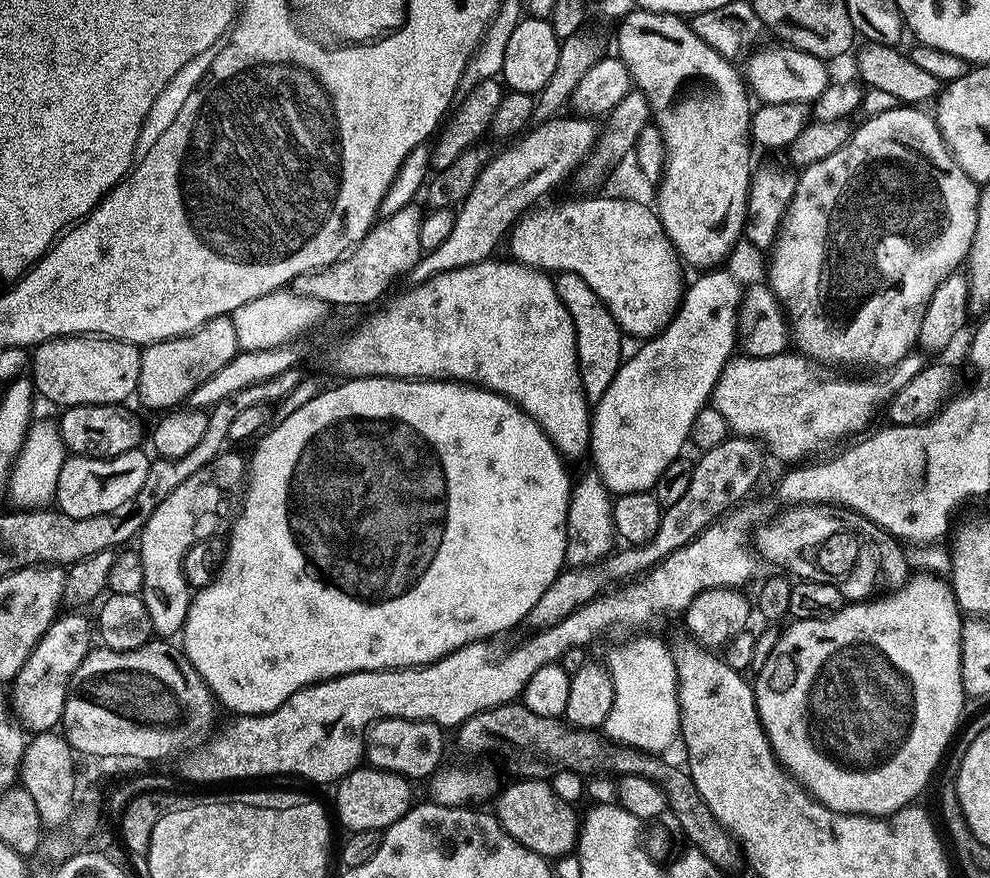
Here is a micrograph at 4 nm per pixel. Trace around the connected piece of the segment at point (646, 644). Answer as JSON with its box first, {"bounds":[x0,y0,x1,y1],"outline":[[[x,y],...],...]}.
{"bounds":[603,636,680,754],"outline":[[[636,636],[609,650],[606,667],[614,682],[614,706],[610,706],[610,714],[604,719],[603,735],[649,754],[664,754],[672,743],[677,743],[680,730],[680,699],[676,693],[676,667],[671,647],[667,643],[664,645],[656,636]]]}

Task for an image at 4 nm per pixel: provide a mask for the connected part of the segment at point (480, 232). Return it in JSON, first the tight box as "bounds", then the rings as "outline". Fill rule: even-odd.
{"bounds":[410,116,597,282],"outline":[[[557,116],[533,125],[515,139],[506,150],[491,157],[477,176],[471,192],[459,205],[454,229],[450,238],[438,250],[421,255],[410,273],[419,282],[436,276],[439,272],[460,269],[489,259],[495,252],[498,240],[527,211],[530,204],[550,191],[577,163],[585,159],[595,147],[597,129],[589,119],[576,116]]]}

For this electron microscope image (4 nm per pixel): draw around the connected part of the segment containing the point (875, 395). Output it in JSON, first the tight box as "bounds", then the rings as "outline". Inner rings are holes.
{"bounds":[711,350,901,462],"outline":[[[792,350],[770,358],[733,355],[714,386],[711,407],[726,418],[735,435],[759,441],[781,462],[800,462],[827,444],[867,433],[868,423],[887,409],[901,386],[899,379],[819,380],[808,367],[809,361]]]}

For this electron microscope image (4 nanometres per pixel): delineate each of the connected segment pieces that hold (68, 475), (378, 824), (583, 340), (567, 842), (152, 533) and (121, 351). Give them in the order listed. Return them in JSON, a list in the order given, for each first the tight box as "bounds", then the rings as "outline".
[{"bounds":[55,448,150,518],"outline":[[[140,448],[126,450],[117,456],[69,455],[58,474],[55,507],[70,518],[90,518],[106,514],[110,510],[118,510],[122,502],[130,502],[130,498],[134,498],[134,494],[142,490],[149,463],[150,456]]]},{"bounds":[334,766,414,832],"outline":[[[361,766],[359,768],[355,768],[352,773],[346,777],[344,777],[343,780],[339,781],[335,785],[336,788],[336,812],[334,808],[334,816],[336,819],[336,816],[338,819],[340,819],[340,824],[342,827],[344,827],[344,830],[347,830],[348,832],[357,832],[358,830],[383,830],[386,828],[389,828],[391,824],[394,822],[398,822],[398,818],[402,818],[403,816],[408,813],[408,809],[413,807],[414,799],[412,800],[412,788],[413,785],[410,783],[407,776],[401,776],[399,772],[390,772],[386,768],[374,768],[371,766]]]},{"bounds":[554,272,622,406],"outline":[[[561,272],[555,277],[554,283],[558,298],[562,298],[566,310],[574,322],[576,357],[580,367],[582,390],[589,405],[594,406],[602,398],[602,394],[606,394],[606,386],[610,386],[610,382],[614,382],[614,374],[618,374],[622,363],[620,326],[602,302],[602,298],[598,298],[598,294],[594,294],[594,290],[590,290],[590,282],[586,282],[586,278],[582,278],[576,272]]]},{"bounds":[494,779,581,858],"outline":[[[517,779],[517,784],[512,784],[504,793],[497,795],[494,800],[494,815],[500,821],[500,825],[506,829],[512,837],[522,846],[534,850],[539,856],[545,858],[559,858],[567,856],[576,847],[576,841],[580,835],[581,821],[578,819],[577,809],[567,804],[558,794],[554,794],[551,783],[548,780]]]},{"bounds":[138,450,246,638],"outline":[[[226,450],[215,456],[202,470],[190,474],[182,486],[175,488],[150,514],[146,526],[138,533],[138,551],[142,558],[142,586],[139,595],[149,615],[151,631],[160,638],[172,638],[186,622],[193,593],[184,577],[184,555],[198,538],[200,519],[204,516],[204,495],[220,500],[224,495],[241,495],[246,484],[246,460],[238,453]]]},{"bounds":[30,334,141,408],"outline":[[[81,334],[78,336],[55,336],[52,340],[41,340],[35,345],[34,351],[30,356],[30,379],[34,385],[35,391],[40,392],[52,404],[60,404],[64,408],[73,408],[83,404],[119,404],[127,401],[128,395],[133,395],[138,386],[138,370],[140,369],[141,349],[134,344],[127,344],[124,340],[114,340],[106,336],[95,334]]]}]

